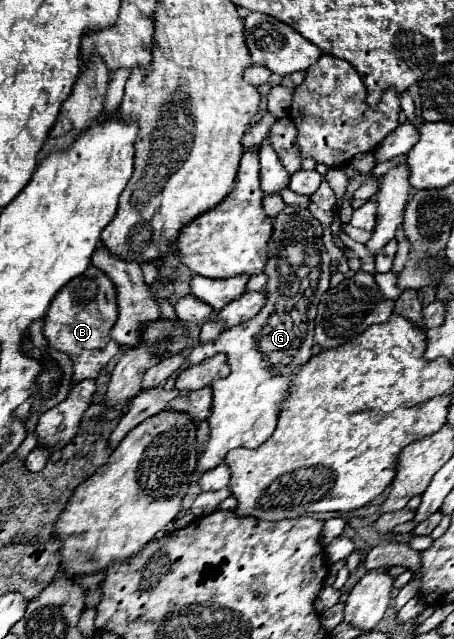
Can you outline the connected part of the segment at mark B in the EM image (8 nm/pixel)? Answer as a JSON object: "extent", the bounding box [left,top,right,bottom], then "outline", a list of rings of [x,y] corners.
{"extent":[43,266,119,382],"outline":[[[89,266],[81,276],[73,278],[49,304],[43,320],[43,336],[51,348],[65,352],[73,360],[73,382],[97,378],[101,368],[119,352],[117,342],[111,340],[109,330],[117,322],[117,290],[113,282],[95,266]]]}

